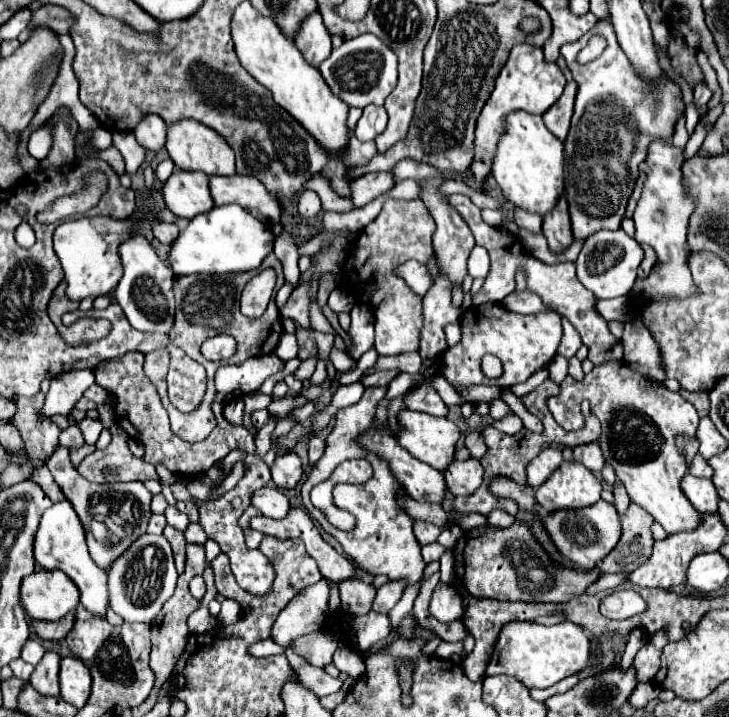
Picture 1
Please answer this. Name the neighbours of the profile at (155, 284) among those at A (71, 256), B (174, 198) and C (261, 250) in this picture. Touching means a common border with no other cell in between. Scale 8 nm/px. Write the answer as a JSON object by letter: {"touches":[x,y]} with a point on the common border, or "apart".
{"A":{"touches":[121,260]},"B":"apart","C":{"touches":[170,267]}}

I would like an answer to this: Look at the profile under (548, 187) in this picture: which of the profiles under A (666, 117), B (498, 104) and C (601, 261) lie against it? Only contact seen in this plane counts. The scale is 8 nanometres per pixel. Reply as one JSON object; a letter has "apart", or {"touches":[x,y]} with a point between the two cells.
{"A":{"touches":[563,167]},"B":{"touches":[503,128]},"C":"apart"}

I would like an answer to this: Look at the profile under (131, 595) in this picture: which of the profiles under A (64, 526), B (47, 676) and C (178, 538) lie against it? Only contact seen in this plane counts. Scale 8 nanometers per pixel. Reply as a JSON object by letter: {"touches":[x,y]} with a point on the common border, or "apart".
{"A":{"touches":[107,587]},"B":"apart","C":{"touches":[172,553]}}

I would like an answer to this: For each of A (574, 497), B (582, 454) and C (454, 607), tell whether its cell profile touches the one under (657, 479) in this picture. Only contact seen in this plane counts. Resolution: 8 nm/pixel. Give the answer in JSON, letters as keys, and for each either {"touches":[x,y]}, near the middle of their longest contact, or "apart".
{"A":"apart","B":{"touches":[601,451]},"C":"apart"}

